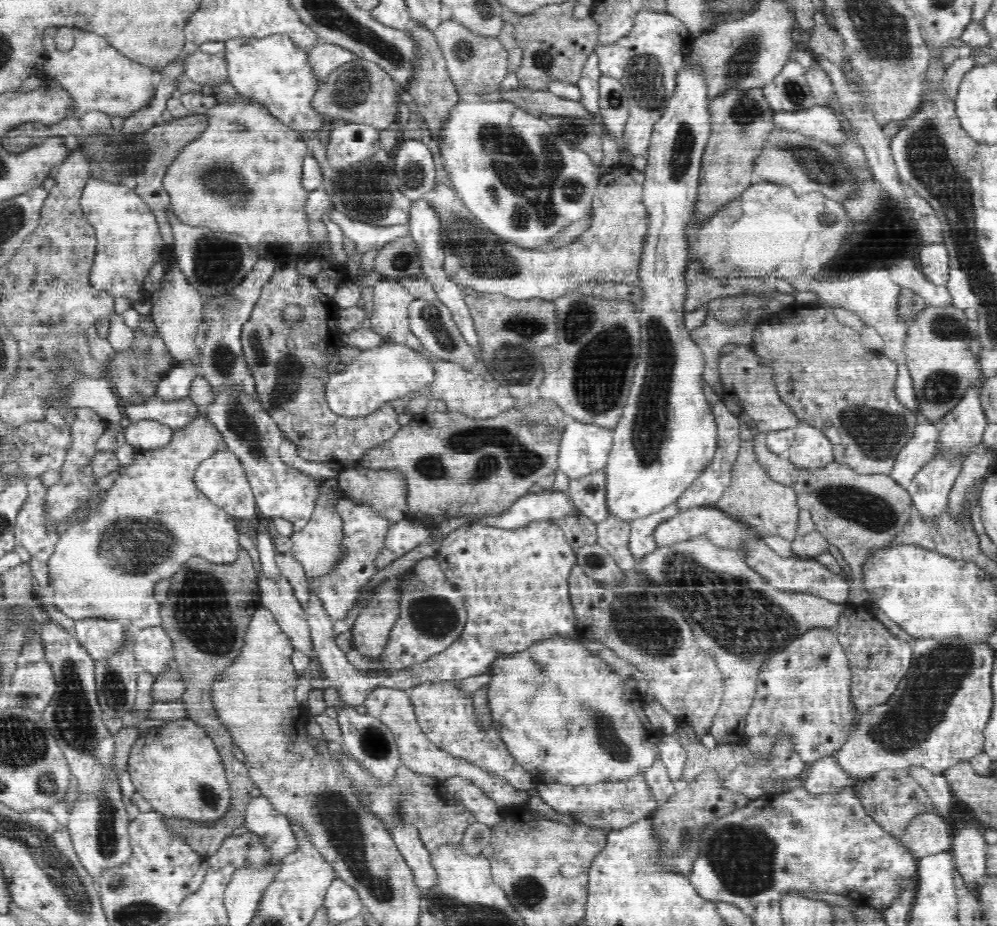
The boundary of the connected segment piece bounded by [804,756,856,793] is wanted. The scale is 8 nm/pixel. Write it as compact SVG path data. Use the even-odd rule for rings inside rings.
M830 756L818 760L804 784L811 793L817 793L842 785L853 785L855 782L854 778L848 777L843 771L840 771L840 768L836 767L832 761L832 756Z

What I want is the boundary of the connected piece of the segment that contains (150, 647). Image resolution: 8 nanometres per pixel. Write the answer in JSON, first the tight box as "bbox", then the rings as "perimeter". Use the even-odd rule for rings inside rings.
{"bbox":[135,627,173,678],"perimeter":[[[144,627],[137,630],[135,660],[140,669],[154,674],[154,678],[168,670],[173,659],[172,643],[166,631],[161,627]]]}

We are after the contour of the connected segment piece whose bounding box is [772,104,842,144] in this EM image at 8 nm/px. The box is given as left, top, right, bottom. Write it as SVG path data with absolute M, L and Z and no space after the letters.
M820 104L806 110L774 111L772 122L780 128L800 131L806 136L822 139L828 144L842 139L835 114Z

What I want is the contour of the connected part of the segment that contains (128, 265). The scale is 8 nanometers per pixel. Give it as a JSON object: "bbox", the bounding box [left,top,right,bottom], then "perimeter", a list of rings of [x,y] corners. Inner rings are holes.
{"bbox":[81,177,165,300],"perimeter":[[[94,177],[81,194],[81,207],[97,232],[96,256],[90,284],[114,294],[114,298],[143,300],[142,282],[165,246],[155,215],[142,198],[125,184]]]}

